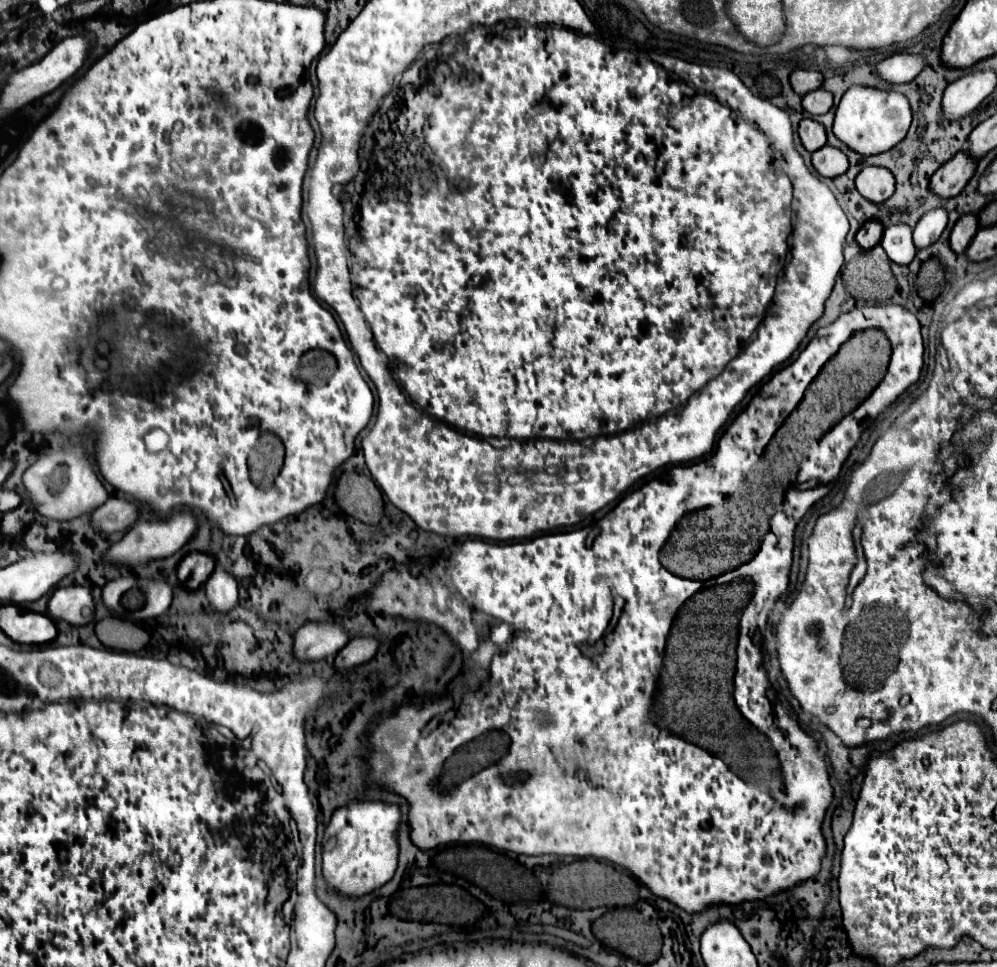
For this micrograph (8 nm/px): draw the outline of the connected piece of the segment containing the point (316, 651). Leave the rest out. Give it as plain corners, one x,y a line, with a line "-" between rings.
308,622
294,634
294,658
298,662
316,662
340,652
350,636
338,624

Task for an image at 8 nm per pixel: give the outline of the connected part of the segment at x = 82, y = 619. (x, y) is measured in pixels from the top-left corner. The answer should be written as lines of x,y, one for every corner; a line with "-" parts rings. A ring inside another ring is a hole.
84,586
58,588
48,600
46,614
52,620
64,620
72,626
84,626
94,618
94,600

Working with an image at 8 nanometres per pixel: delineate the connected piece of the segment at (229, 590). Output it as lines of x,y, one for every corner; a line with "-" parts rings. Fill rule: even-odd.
216,568
204,584
206,598
216,612
230,612
238,604
238,584
232,574

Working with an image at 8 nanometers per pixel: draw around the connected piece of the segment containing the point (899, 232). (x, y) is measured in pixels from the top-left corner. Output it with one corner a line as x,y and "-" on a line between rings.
896,224
884,230
882,234
882,248
886,250
888,258
894,264
906,266
914,260
916,248
912,242
912,228
906,224

